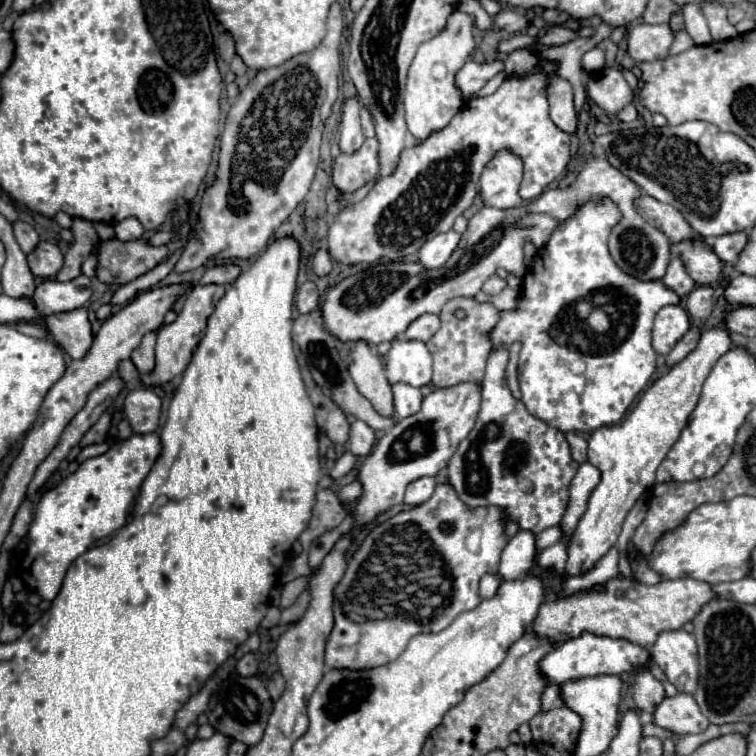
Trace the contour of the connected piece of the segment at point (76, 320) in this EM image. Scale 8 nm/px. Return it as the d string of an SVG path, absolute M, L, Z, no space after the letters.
M86 308L52 314L46 318L46 324L54 340L70 354L70 358L80 360L88 354L94 342L94 334L92 334L92 324L88 320Z

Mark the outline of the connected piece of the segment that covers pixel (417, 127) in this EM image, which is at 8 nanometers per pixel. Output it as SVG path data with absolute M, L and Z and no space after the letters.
M454 12L448 18L448 26L436 38L424 42L414 56L404 88L404 104L408 130L418 140L424 140L428 138L428 134L444 128L462 106L460 90L454 86L454 74L456 70L460 70L460 66L464 66L470 52L474 50L472 26L472 16L464 12Z

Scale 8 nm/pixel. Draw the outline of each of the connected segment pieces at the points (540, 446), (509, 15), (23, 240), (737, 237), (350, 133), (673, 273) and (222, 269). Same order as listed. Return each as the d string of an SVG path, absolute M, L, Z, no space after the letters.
M500 348L490 352L486 376L482 382L482 404L480 404L478 420L472 432L460 442L456 454L452 456L452 462L448 464L448 484L456 490L458 498L468 508L498 506L510 522L516 522L520 526L520 530L538 534L550 526L560 524L560 518L568 504L568 486L580 464L572 458L570 444L564 432L534 418L526 410L526 406L510 394L510 388L506 384L506 374L504 374L506 362L508 362L508 350Z
M504 8L502 12L498 12L492 20L494 20L494 26L498 30L506 30L510 34L516 34L516 32L520 32L520 30L524 30L528 26L526 16L522 12L518 12L518 10L510 10L510 8Z
M14 222L14 234L16 234L16 240L18 240L18 244L20 244L20 248L22 248L24 254L34 252L36 244L40 242L38 234L34 232L34 228L28 226L28 224L24 224L24 222Z
M732 232L732 234L724 234L724 236L714 238L712 248L714 248L714 252L718 254L718 258L722 262L734 264L738 254L740 254L740 250L746 246L746 242L748 242L746 232Z
M356 96L344 100L342 122L340 122L340 150L342 152L352 154L364 142L364 134L360 128L360 108L362 108L362 104L358 102Z
M672 256L670 264L668 264L668 270L666 270L666 276L662 278L662 282L664 282L664 286L668 290L676 292L680 298L688 296L694 290L694 286L696 286L692 282L692 278L686 274L684 264L682 264L682 260L678 256Z
M222 264L222 266L212 266L206 270L206 274L202 276L202 284L222 284L222 286L228 286L232 284L238 274L240 274L240 266L236 264Z

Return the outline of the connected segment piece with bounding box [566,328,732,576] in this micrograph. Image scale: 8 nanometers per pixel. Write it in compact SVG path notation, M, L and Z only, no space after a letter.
M710 328L702 332L698 348L694 348L680 364L672 366L668 374L660 376L638 400L636 408L618 424L596 430L588 440L588 462L602 472L600 484L594 488L588 510L580 518L578 528L572 534L568 548L566 576L582 574L590 570L618 540L622 522L634 502L654 486L654 476L668 450L684 430L688 416L692 414L704 378L716 364L716 360L732 348L728 332L722 328Z

